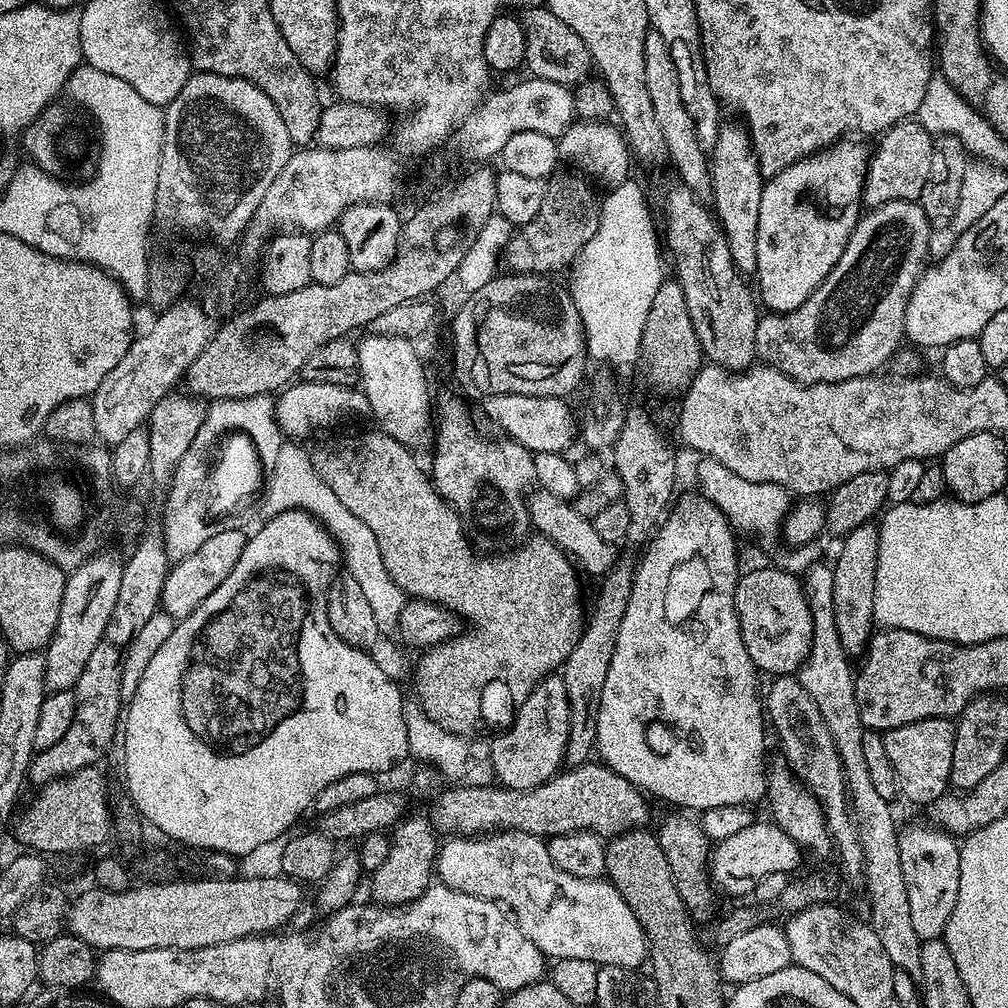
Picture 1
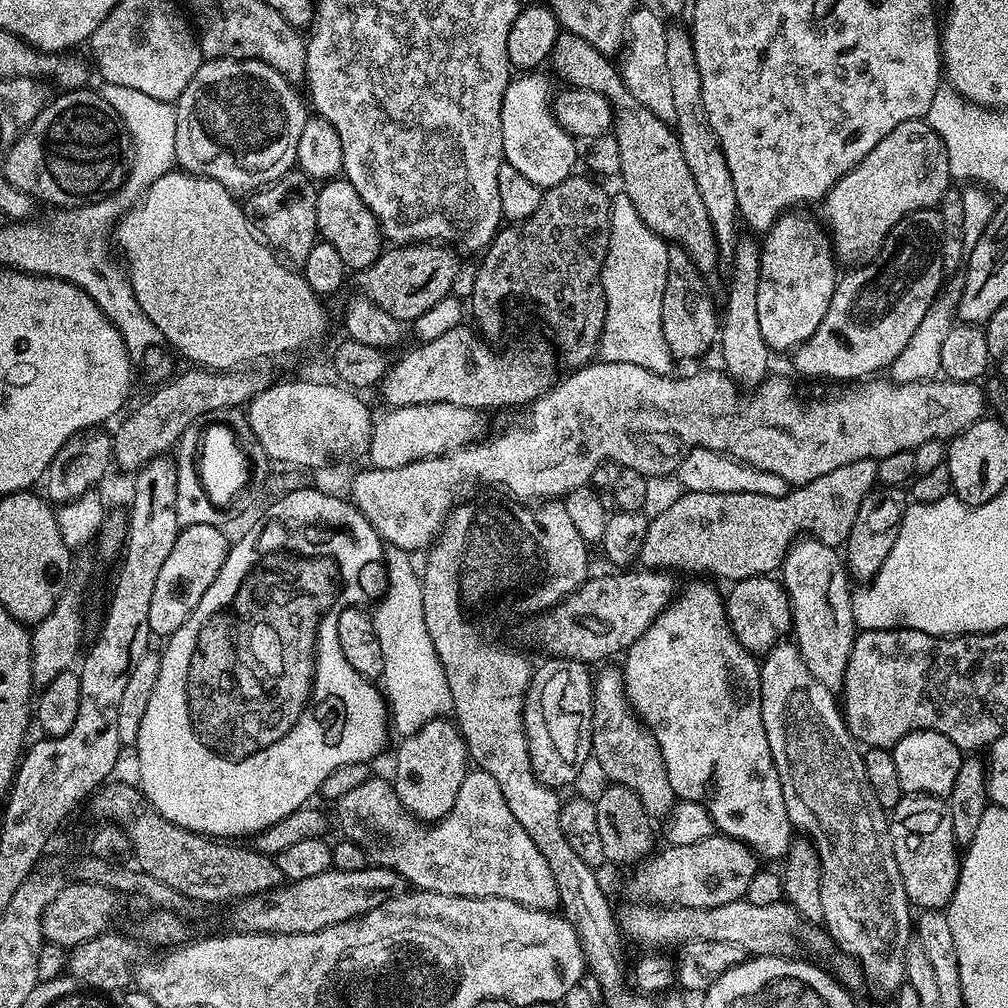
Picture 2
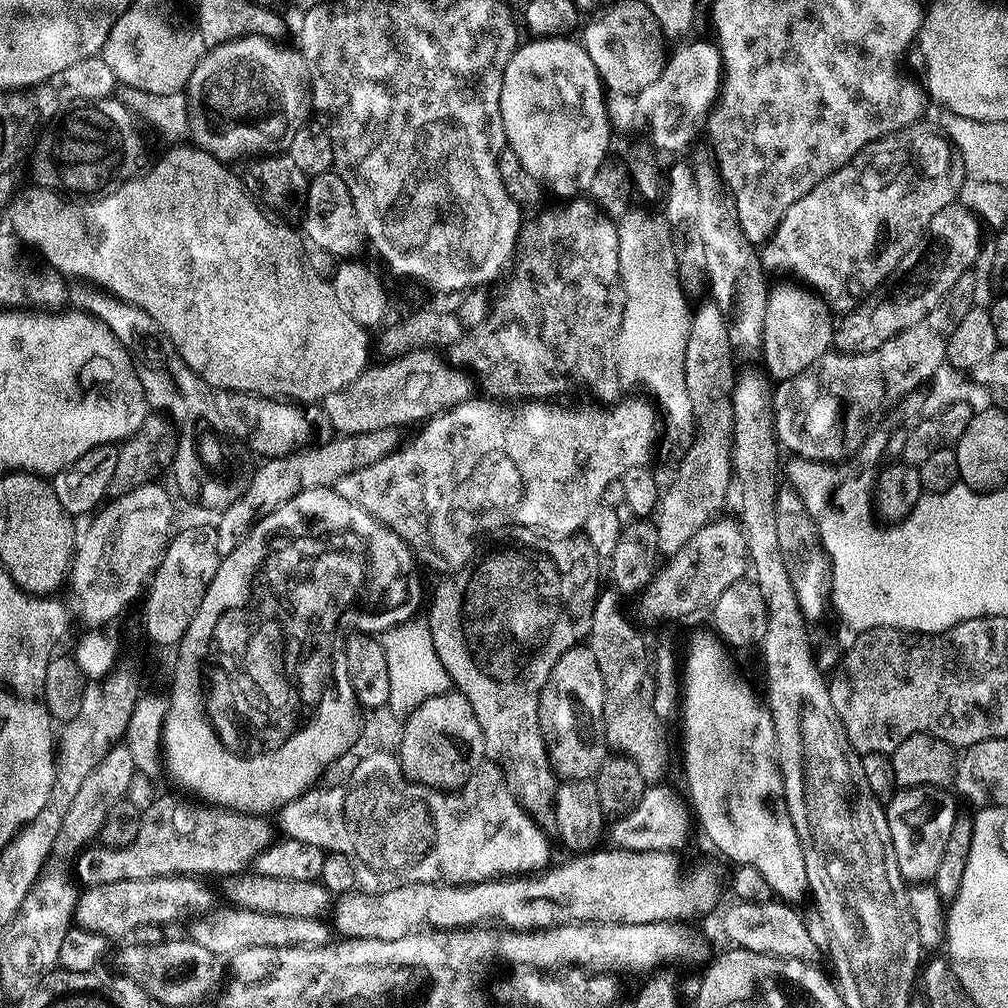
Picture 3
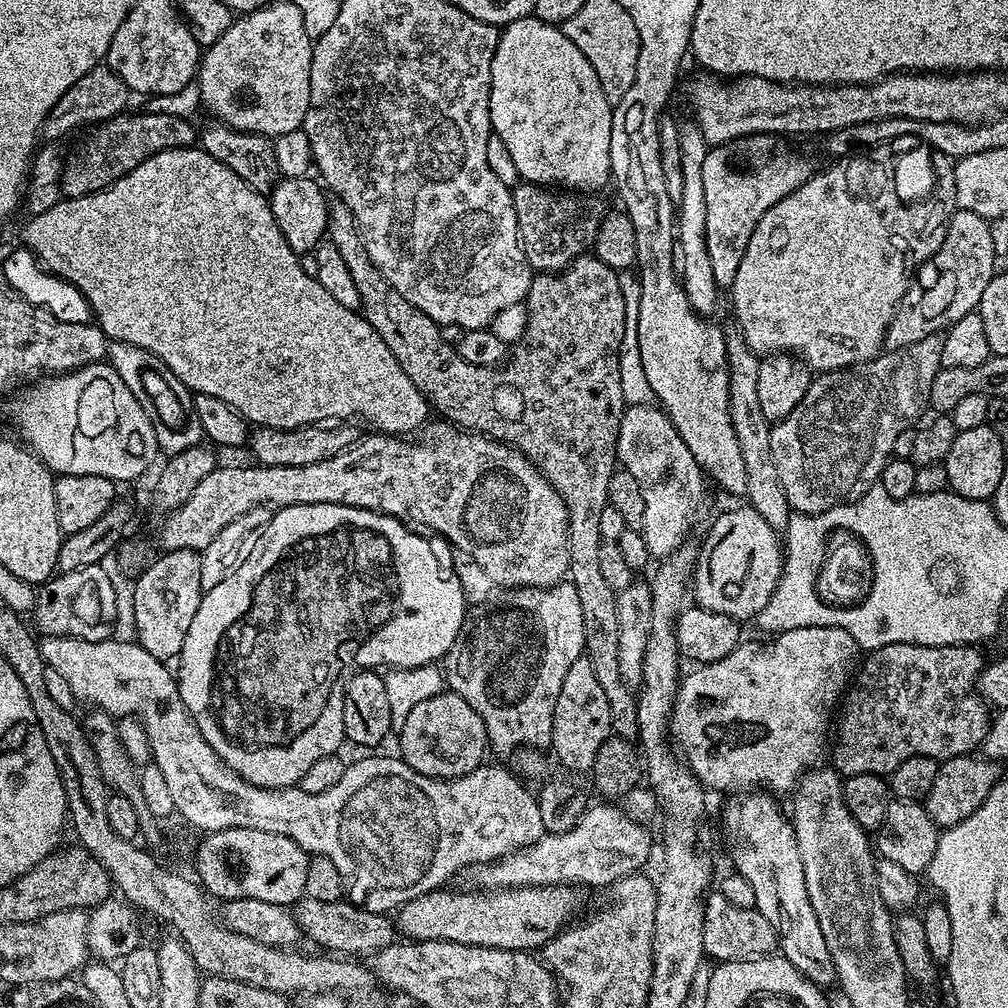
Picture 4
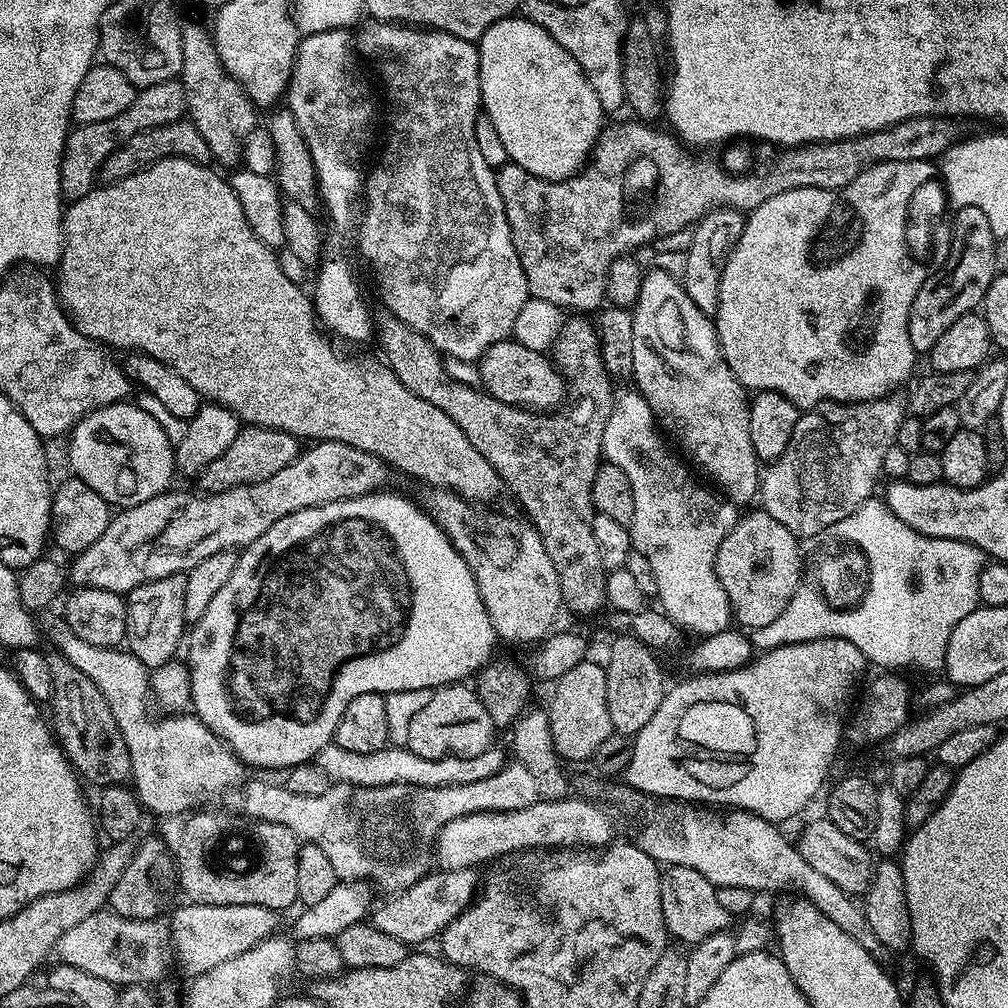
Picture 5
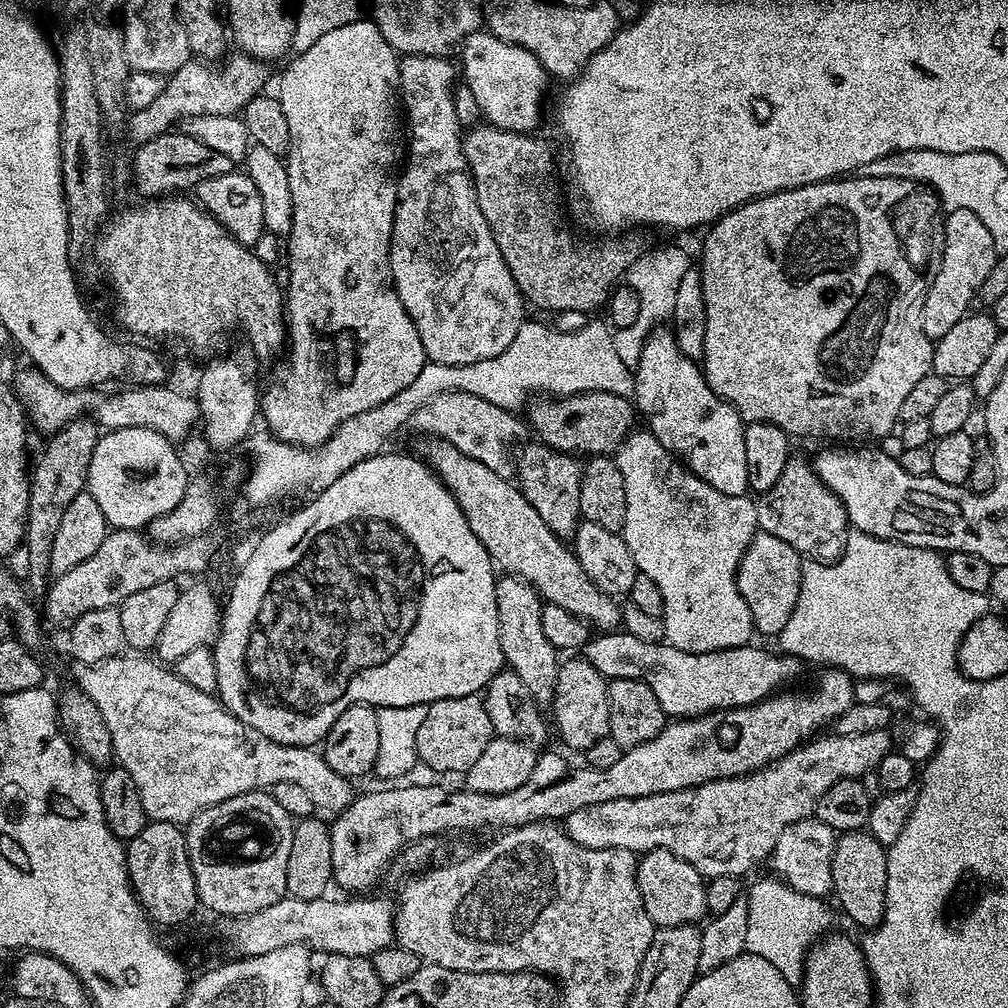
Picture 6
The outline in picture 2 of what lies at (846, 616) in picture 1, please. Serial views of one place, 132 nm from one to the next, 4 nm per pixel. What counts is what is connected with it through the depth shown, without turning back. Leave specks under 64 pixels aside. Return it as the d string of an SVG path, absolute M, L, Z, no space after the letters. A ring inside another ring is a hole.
M877 486L870 489L866 498L862 498L862 506L858 506L858 518L854 518L848 542L842 548L846 567L853 581L870 582L878 574L878 570L882 570L882 562L886 562L886 558L890 558L890 550L894 550L894 542L898 538L898 530L909 503L909 493L903 487Z

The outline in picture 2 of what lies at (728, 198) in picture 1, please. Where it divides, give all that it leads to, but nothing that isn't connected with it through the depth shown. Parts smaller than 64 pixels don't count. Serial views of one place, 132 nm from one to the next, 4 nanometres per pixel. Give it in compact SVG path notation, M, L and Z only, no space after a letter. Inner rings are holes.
M737 239L730 257L734 262L732 282L728 286L728 297L722 306L722 319L718 324L718 349L724 359L723 371L731 376L737 385L759 385L769 373L770 349L762 338L758 327L758 278L760 277L760 244L757 241Z

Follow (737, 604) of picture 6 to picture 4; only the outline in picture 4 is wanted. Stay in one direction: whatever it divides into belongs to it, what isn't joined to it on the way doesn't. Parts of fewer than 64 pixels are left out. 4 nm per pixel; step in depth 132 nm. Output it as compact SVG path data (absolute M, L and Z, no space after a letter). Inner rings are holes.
M652 404L625 407L616 439L616 459L619 467L634 476L641 487L645 522L642 529L649 557L668 558L683 542L696 520L696 507L704 496L706 477L700 471L694 454L682 442L678 430L668 415Z

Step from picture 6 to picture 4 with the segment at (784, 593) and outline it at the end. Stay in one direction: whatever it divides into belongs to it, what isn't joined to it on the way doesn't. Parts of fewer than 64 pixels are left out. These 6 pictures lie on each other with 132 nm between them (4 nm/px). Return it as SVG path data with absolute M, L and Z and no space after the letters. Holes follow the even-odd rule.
M741 506L741 508L732 508L729 512L724 512L712 525L708 528L708 533L704 536L704 545L700 548L700 553L696 556L696 573L692 572L690 576L690 588L694 593L696 591L695 603L699 607L710 610L711 612L717 612L718 614L726 614L730 618L734 618L737 622L745 622L744 620L751 621L762 610L762 606L766 606L766 602L770 602L770 594L774 594L774 590L778 586L780 581L780 573L784 571L784 561L786 559L785 553L780 553L780 546L782 550L782 540L778 537L777 529L770 526L770 522L766 522L766 518L762 518L762 514L758 514L758 510L749 508L747 506Z

